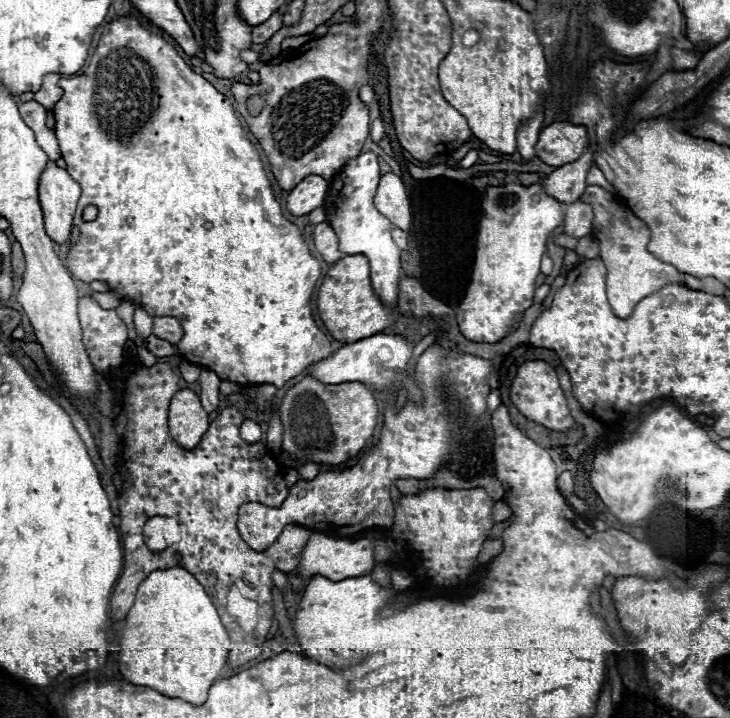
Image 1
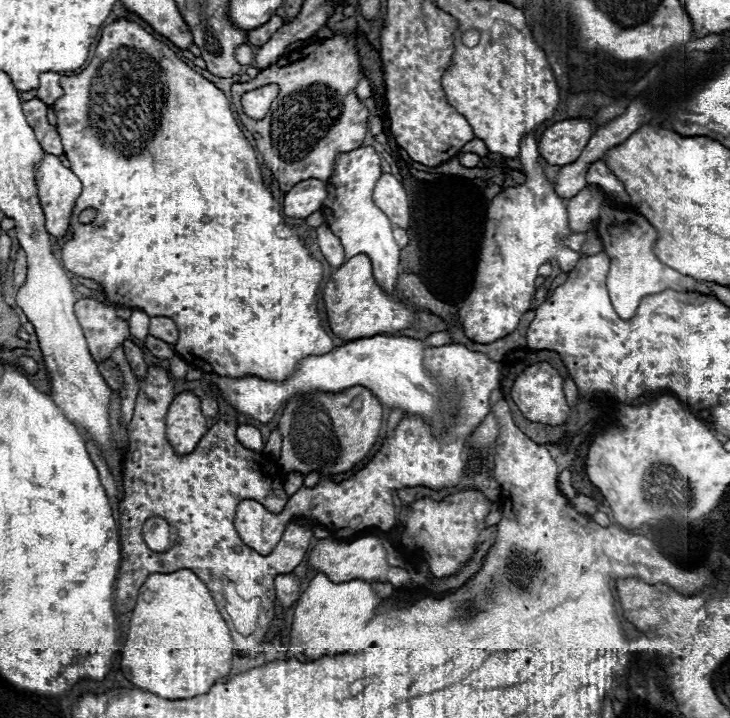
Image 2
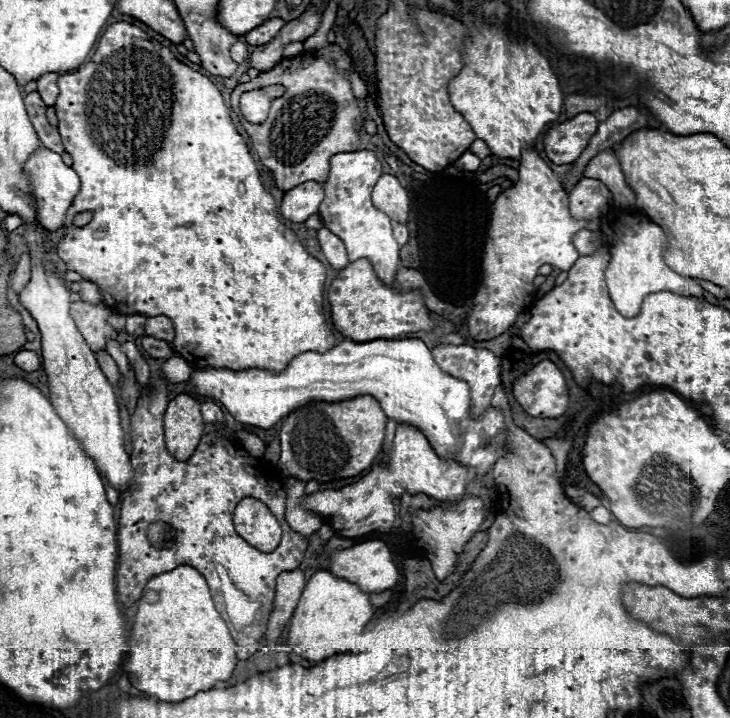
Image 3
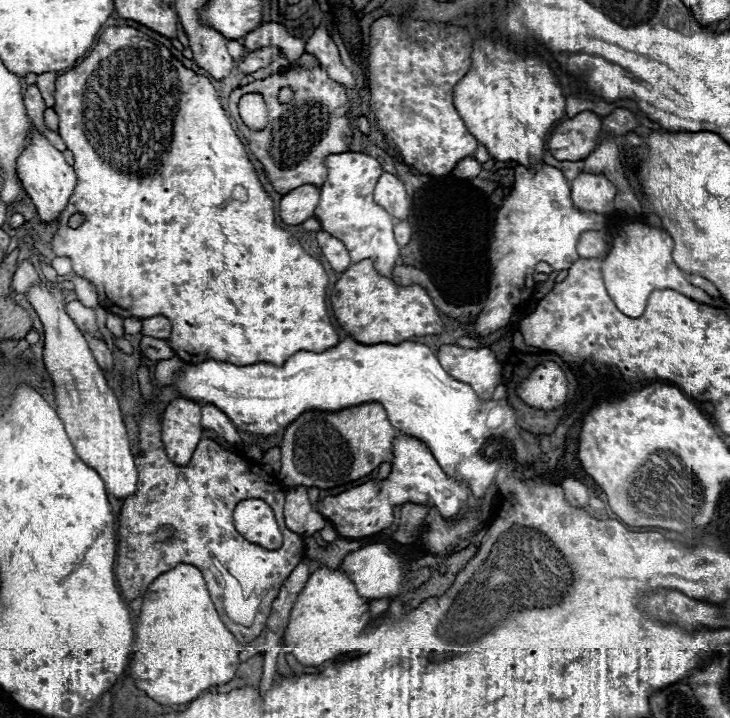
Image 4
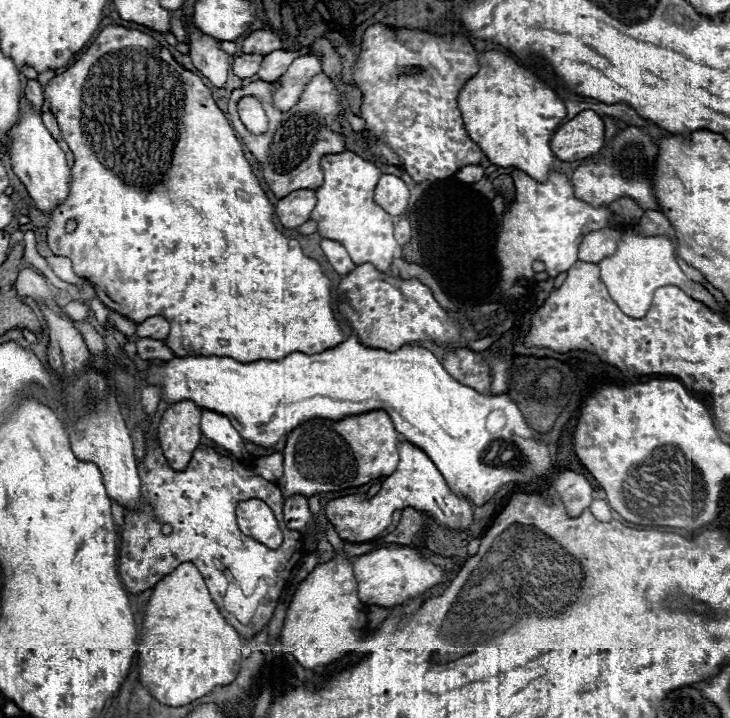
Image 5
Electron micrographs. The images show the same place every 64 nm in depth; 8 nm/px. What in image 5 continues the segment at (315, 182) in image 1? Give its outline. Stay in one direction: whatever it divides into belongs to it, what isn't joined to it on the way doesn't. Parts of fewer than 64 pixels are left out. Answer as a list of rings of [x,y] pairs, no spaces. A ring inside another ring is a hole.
[[[302,188],[296,190],[276,204],[276,214],[284,228],[298,228],[306,220],[310,220],[310,212],[316,206],[316,190]]]

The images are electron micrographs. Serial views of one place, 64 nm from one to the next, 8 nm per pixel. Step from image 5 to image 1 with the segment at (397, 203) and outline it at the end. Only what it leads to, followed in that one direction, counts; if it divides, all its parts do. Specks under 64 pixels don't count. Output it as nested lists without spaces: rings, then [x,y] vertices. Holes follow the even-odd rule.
[[[384,174],[380,178],[374,206],[382,216],[386,216],[396,228],[408,232],[410,222],[412,222],[412,212],[408,204],[408,196],[404,190],[404,184],[398,176],[394,174]]]

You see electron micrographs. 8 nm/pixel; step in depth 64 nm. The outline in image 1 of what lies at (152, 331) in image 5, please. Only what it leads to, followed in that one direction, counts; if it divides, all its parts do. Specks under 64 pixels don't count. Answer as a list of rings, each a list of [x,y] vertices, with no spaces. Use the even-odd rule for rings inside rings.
[[[156,316],[154,318],[154,332],[158,338],[164,338],[166,342],[178,344],[182,338],[182,326],[178,322],[178,318],[172,316]]]

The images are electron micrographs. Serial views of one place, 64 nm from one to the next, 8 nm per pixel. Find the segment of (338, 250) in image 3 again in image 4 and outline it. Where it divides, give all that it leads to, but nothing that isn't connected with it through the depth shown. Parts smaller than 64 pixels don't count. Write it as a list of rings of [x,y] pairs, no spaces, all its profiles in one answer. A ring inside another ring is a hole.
[[[320,230],[318,232],[318,244],[326,256],[326,260],[330,262],[330,266],[336,270],[336,272],[344,272],[352,262],[350,262],[350,256],[348,256],[348,250],[344,248],[344,244],[334,238],[332,234]]]

